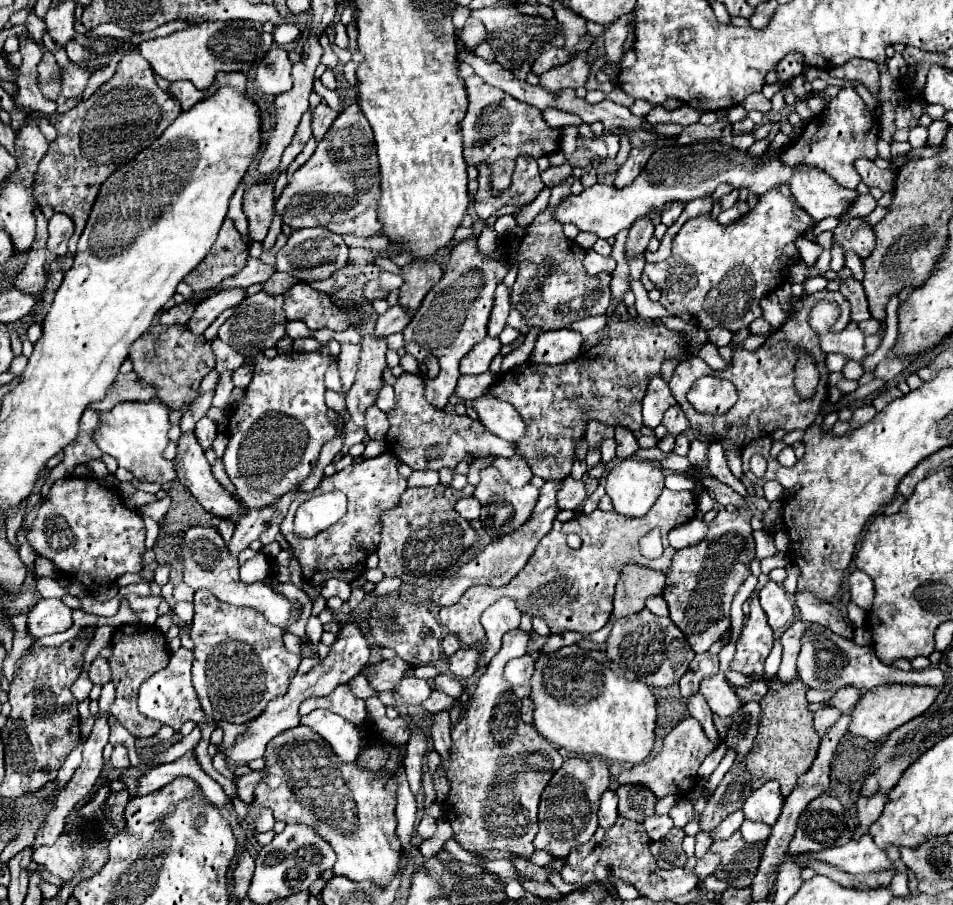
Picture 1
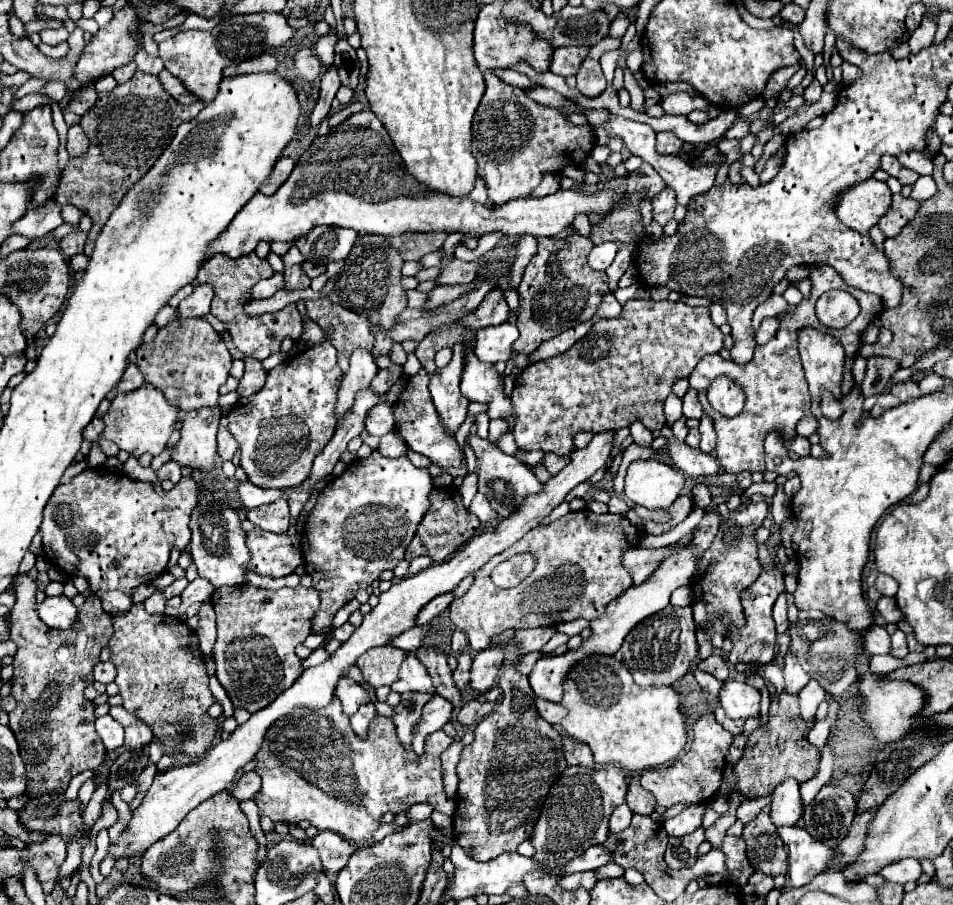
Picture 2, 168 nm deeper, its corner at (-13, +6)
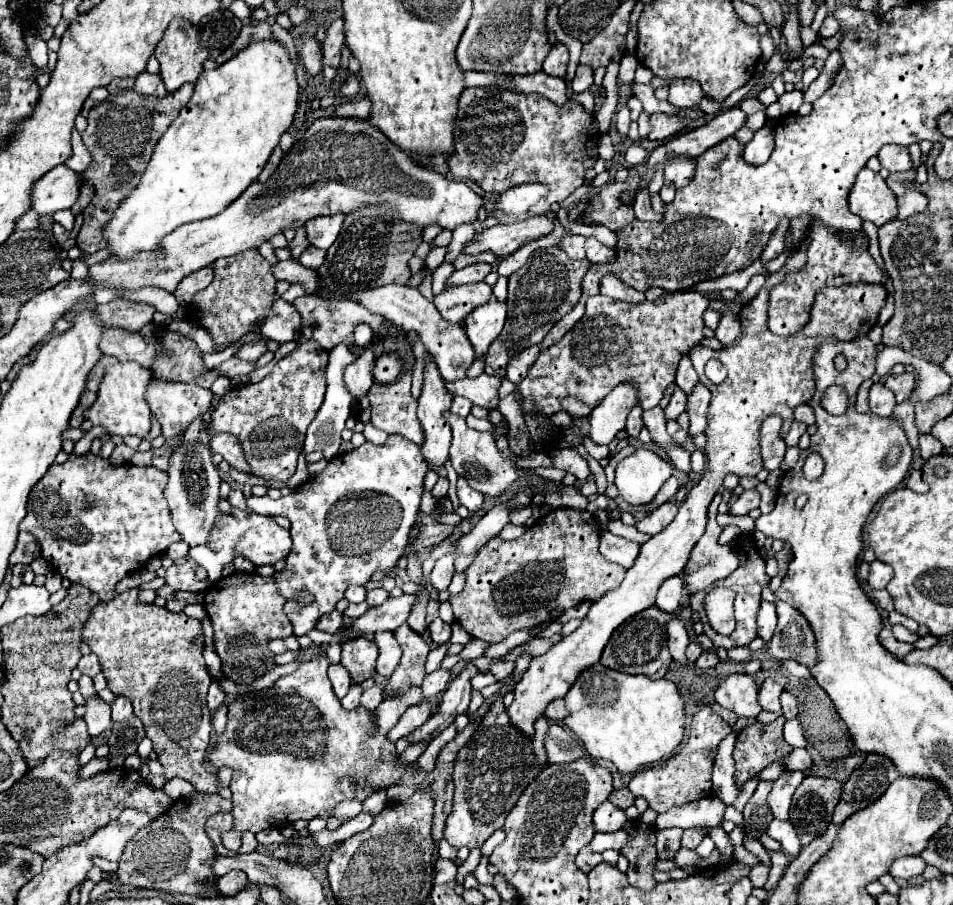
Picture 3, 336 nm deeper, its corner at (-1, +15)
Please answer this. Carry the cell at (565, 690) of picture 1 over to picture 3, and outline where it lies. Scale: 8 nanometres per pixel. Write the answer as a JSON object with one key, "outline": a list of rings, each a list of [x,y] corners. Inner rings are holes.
{"outline":[[[597,663],[577,677],[575,685],[565,697],[565,705],[571,711],[571,715],[565,719],[565,725],[583,741],[587,753],[593,759],[611,761],[621,775],[633,775],[641,767],[669,757],[685,735],[685,703],[677,685],[669,679],[651,681],[645,675],[625,675],[605,669]]]}

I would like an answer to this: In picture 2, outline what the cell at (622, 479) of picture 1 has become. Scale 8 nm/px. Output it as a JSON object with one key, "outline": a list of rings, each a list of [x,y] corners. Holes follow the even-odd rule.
{"outline":[[[635,460],[625,476],[625,496],[649,510],[669,508],[683,492],[685,476],[659,460]]]}

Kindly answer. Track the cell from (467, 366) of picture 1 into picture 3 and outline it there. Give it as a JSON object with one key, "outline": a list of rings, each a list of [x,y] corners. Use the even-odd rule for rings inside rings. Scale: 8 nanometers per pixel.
{"outline":[[[495,295],[491,299],[473,309],[465,319],[465,333],[475,349],[475,357],[483,357],[493,343],[493,339],[501,333],[507,319],[507,305],[505,301],[497,301]]]}

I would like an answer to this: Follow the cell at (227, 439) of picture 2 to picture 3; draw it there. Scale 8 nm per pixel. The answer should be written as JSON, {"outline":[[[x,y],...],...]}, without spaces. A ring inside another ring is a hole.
{"outline":[[[217,433],[217,435],[211,439],[211,451],[223,455],[223,459],[225,459],[233,469],[251,475],[251,467],[249,467],[247,459],[245,459],[241,441],[239,441],[235,435],[231,435],[231,433]]]}

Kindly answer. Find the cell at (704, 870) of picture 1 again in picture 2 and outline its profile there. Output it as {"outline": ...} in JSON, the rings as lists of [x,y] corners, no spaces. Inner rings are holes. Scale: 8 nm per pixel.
{"outline":[[[725,836],[719,850],[725,854],[725,866],[729,870],[729,880],[737,886],[745,886],[749,876],[753,874],[753,868],[749,866],[745,858],[745,842],[735,836]]]}

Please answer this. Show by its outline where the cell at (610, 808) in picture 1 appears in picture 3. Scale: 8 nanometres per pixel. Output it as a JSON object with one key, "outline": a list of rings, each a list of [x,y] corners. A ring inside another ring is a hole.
{"outline":[[[605,801],[601,807],[595,809],[593,813],[593,829],[599,833],[615,833],[627,823],[625,811],[617,809],[609,801]]]}

